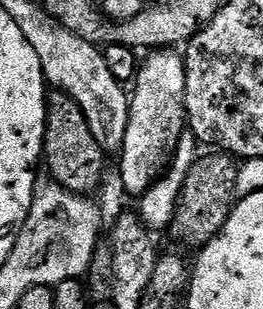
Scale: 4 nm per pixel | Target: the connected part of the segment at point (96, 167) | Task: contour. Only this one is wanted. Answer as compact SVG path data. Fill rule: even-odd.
M52 90L47 96L47 132L43 138L43 154L45 167L57 183L68 187L74 195L90 196L91 191L99 187L103 179L103 158L105 152L97 145L97 137L93 137L93 129L89 129L89 121L85 113L81 113L81 105L73 101L64 91Z

